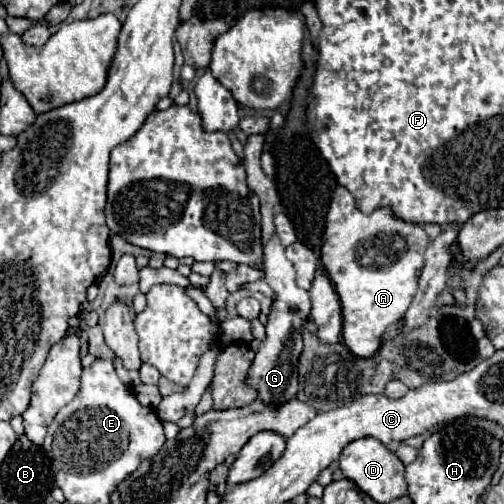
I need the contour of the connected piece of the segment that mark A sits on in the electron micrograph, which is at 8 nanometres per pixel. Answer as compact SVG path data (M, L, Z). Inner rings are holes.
M335 187L327 221L325 221L325 241L321 245L321 263L335 285L335 291L343 309L343 343L357 357L371 357L381 347L381 337L387 327L395 325L411 305L411 299L417 291L419 271L423 269L423 253L429 245L429 239L421 225L407 223L399 219L391 207L379 207L373 213L365 215L357 209L355 197L345 187Z

